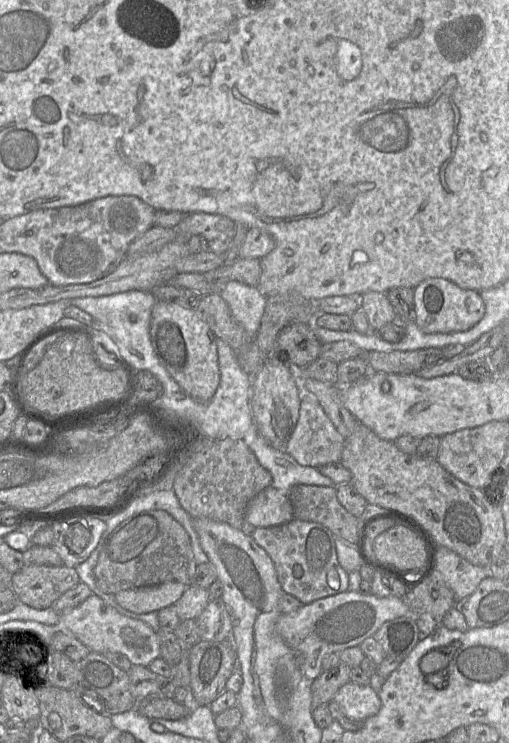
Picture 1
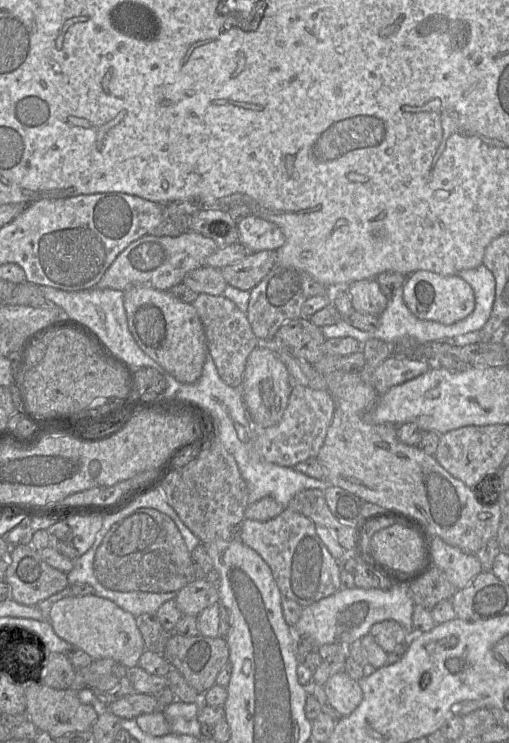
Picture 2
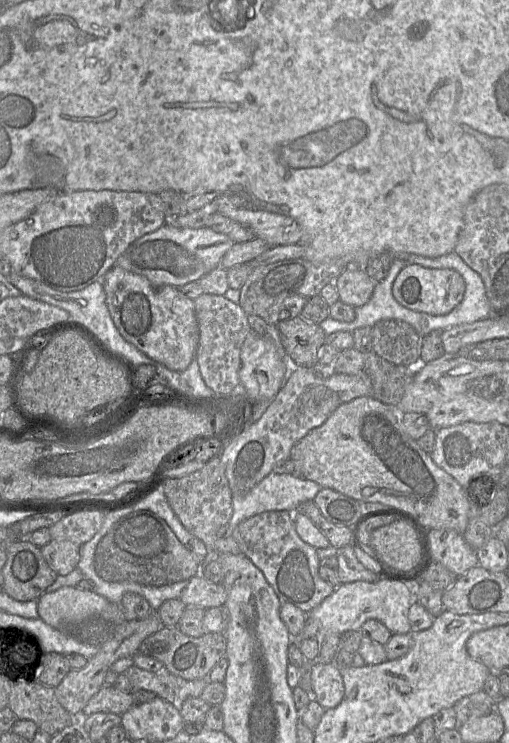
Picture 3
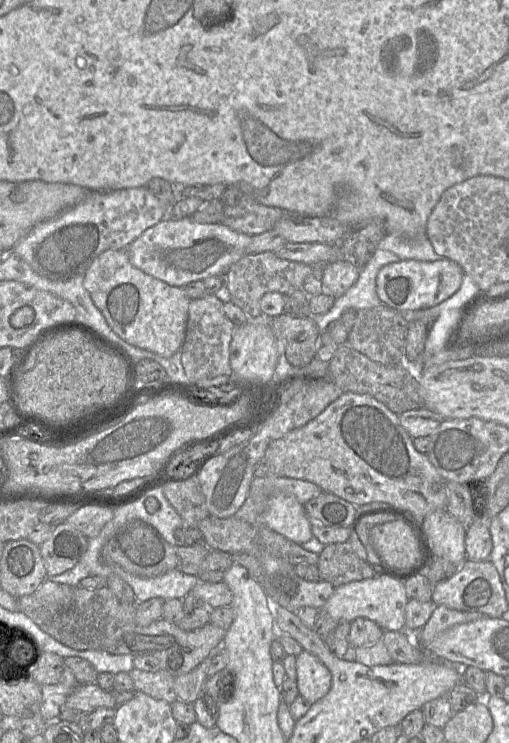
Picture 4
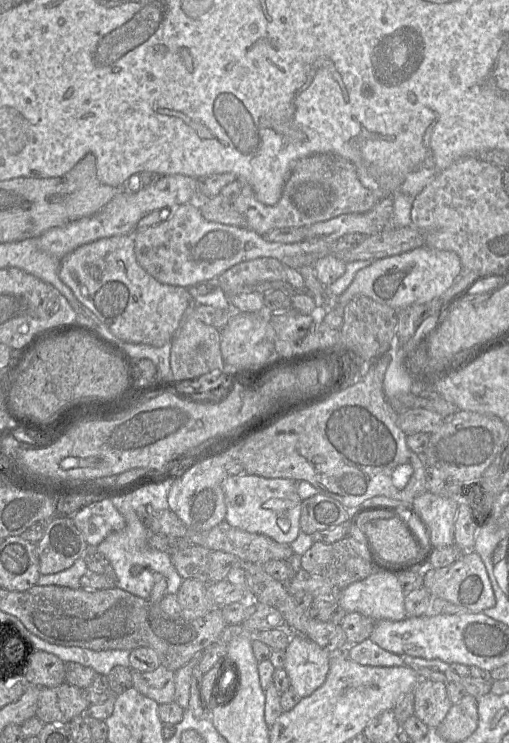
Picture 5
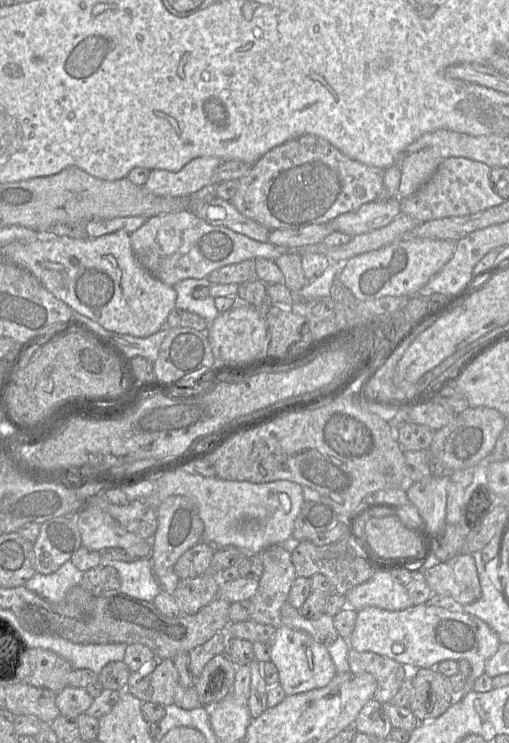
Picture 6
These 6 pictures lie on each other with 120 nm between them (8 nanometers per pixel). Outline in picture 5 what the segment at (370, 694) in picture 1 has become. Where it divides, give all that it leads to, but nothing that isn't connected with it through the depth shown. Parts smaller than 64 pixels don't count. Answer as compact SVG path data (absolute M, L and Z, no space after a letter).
M292 633L284 653L283 669L289 677L290 688L301 698L311 695L326 681L330 669L329 651Z

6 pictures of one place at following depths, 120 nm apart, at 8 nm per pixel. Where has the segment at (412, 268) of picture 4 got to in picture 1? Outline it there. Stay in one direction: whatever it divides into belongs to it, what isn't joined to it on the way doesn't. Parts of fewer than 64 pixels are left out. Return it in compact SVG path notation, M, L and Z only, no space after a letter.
M429 278L414 288L415 323L424 333L469 330L483 318L485 310L485 304L479 292L463 289L445 278Z

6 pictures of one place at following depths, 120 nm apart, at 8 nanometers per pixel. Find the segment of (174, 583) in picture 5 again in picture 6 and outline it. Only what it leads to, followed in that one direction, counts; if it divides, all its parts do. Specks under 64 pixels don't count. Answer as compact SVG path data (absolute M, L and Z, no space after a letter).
M149 558L132 562L111 560L104 562L116 569L120 577L119 591L136 599L152 602L162 592L153 573L152 561Z

